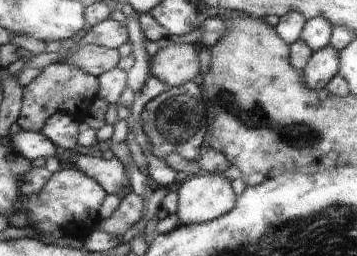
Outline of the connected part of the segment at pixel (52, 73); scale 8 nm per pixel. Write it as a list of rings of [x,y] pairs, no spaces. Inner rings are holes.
[[[56,63],[46,66],[42,74],[31,85],[26,87],[24,108],[18,123],[25,130],[43,132],[46,123],[57,112],[69,112],[73,117],[77,117],[77,105],[83,103],[89,105],[89,101],[95,97],[99,91],[99,79],[97,76],[84,72],[75,64]]]

